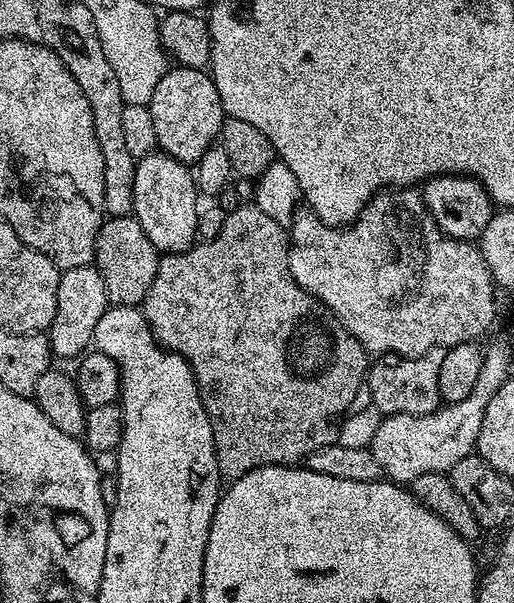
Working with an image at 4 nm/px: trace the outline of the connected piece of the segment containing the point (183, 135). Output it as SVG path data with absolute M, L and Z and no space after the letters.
M178 64L166 69L148 107L155 119L155 136L160 153L170 154L175 160L186 164L197 164L220 139L227 117L219 100L219 88L215 88L212 77L204 69L196 70Z

